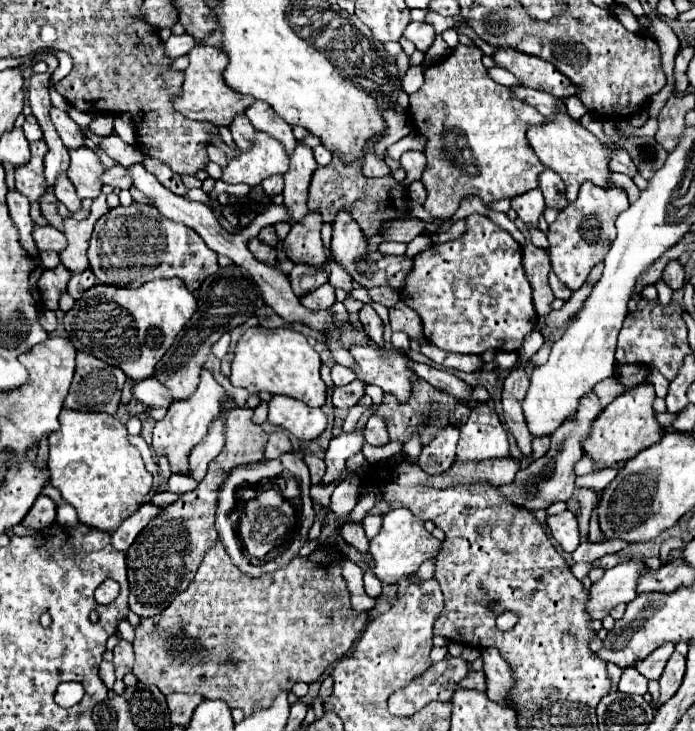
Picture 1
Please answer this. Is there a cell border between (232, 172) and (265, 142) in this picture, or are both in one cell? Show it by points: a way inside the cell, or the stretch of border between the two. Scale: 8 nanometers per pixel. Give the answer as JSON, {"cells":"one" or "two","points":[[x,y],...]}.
{"cells":"one","points":[[253,167]]}

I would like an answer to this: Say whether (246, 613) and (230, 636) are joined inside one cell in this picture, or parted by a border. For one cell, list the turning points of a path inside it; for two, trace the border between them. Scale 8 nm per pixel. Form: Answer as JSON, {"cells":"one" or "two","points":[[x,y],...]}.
{"cells":"one","points":[[240,626]]}

